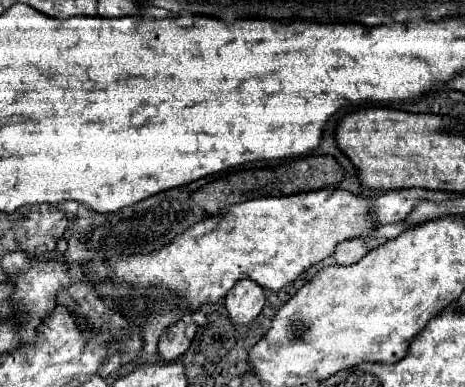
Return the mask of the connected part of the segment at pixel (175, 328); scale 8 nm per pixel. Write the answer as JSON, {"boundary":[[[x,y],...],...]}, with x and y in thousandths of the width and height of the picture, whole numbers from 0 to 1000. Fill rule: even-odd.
{"boundary":[[[385,827],[368,837],[342,879],[342,915],[351,920],[351,930],[376,935],[381,925],[389,925],[411,894],[419,858],[424,858],[424,837],[411,827]]]}

